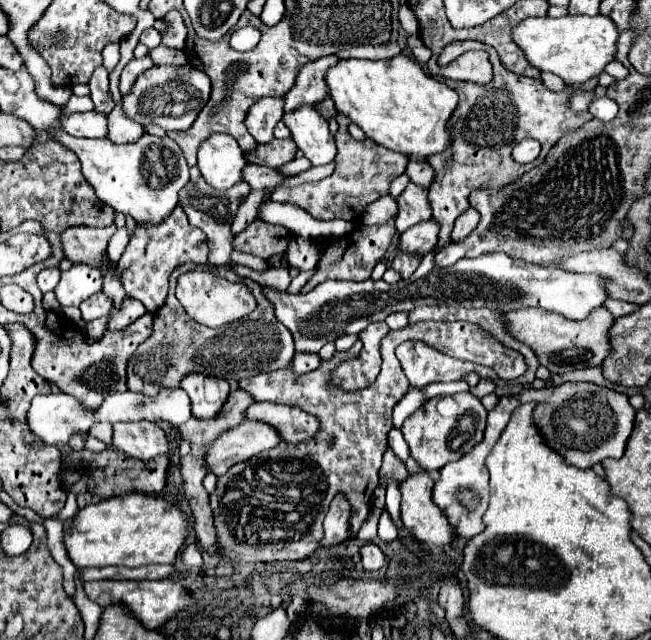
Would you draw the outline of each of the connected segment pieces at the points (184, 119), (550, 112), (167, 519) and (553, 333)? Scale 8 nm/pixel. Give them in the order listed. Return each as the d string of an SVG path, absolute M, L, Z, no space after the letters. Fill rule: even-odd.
M156 65L148 71L144 71L146 77L138 77L136 83L132 85L131 93L122 96L122 106L128 119L140 123L142 127L146 125L158 125L166 131L184 131L188 129L198 111L206 105L208 95L210 95L210 83L208 75L198 71L192 65ZM144 99L144 109L140 109L140 100Z
M480 41L450 43L440 53L438 65L446 67L458 55L470 49L488 51L490 63L494 65L492 83L480 85L472 81L454 81L454 79L446 79L440 75L436 77L438 81L456 89L460 95L460 103L450 119L450 129L452 129L450 155L446 151L442 155L434 155L432 159L428 159L428 163L434 169L434 179L430 183L428 201L432 205L432 217L440 223L440 235L438 235L436 249L442 249L446 243L450 243L454 221L458 215L462 215L468 209L468 195L474 189L498 191L500 187L514 183L522 173L540 165L546 153L556 145L560 137L564 137L568 131L576 131L580 125L592 119L590 113L572 113L568 109L568 93L554 93L546 89L540 79L530 79L530 77L516 75L504 69L496 55L496 49ZM524 139L536 139L542 145L540 155L532 163L526 163L526 165L514 161L512 157L514 145Z
M132 493L102 499L74 515L74 525L64 533L66 551L76 567L142 567L142 565L172 565L188 541L188 515L158 497Z
M540 307L518 309L504 315L504 321L508 323L508 331L518 341L524 341L526 345L534 349L534 353L540 359L540 365L548 367L550 373L560 373L560 375L574 369L600 365L608 355L612 355L612 345L610 345L608 335L610 335L610 327L614 319L616 317L606 307L598 307L584 321L564 319L550 311L540 311Z

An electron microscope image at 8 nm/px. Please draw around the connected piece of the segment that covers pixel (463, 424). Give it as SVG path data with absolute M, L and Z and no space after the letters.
M454 393L432 397L416 413L412 413L404 425L402 435L410 447L410 455L426 471L438 471L450 461L458 461L476 443L482 441L486 427L486 409L472 393Z

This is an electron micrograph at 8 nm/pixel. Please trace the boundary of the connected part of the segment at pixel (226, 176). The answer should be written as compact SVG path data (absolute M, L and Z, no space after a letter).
M216 133L198 149L198 169L208 185L226 191L242 181L242 171L248 165L234 137Z

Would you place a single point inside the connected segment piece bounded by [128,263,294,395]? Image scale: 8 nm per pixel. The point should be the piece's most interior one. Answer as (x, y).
(178, 346)

